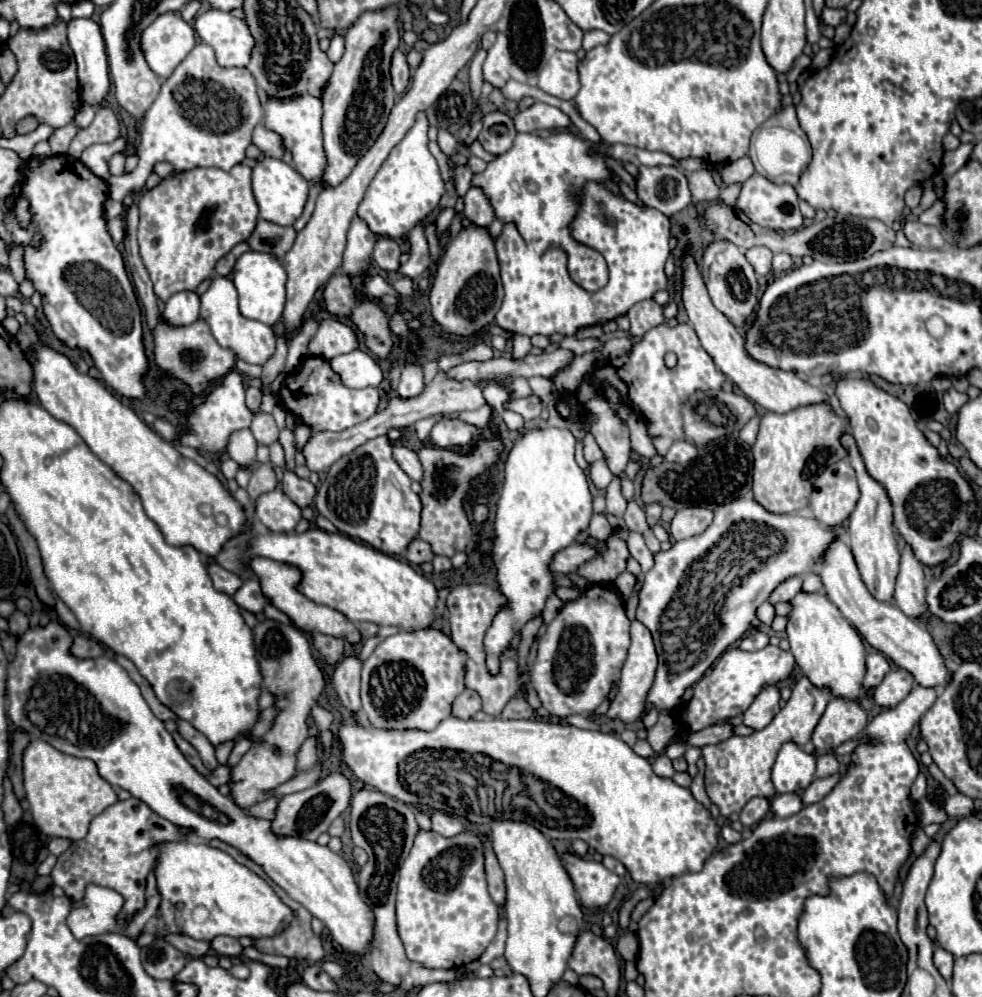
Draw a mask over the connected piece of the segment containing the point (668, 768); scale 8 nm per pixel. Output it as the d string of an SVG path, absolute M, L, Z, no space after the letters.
M658 754L654 758L654 764L652 764L654 772L658 776L664 776L664 778L672 778L674 776L674 768L672 768L672 760L666 756L666 754Z

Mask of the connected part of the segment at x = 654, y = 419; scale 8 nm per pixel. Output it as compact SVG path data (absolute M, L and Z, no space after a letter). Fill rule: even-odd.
M662 322L650 328L642 336L642 340L636 342L628 354L624 354L624 358L616 358L612 364L604 362L596 370L592 370L588 374L588 380L596 388L596 396L600 398L604 396L606 388L616 388L620 400L640 414L656 452L664 456L676 440L686 438L682 430L682 406L688 402L688 398L696 390L722 388L726 376L716 368L710 354L706 354L706 350L700 346L700 340L690 324L678 322L676 326L668 326L668 322ZM666 352L674 352L678 356L674 368L668 368L664 364Z

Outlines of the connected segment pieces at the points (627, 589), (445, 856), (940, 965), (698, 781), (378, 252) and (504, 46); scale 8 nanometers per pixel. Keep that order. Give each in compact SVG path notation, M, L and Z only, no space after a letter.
M622 572L616 580L614 580L614 586L616 586L616 590L618 590L618 594L626 600L632 592L634 592L634 586L636 586L636 582L638 582L638 578L634 576L634 574L630 574L630 572Z
M418 830L414 846L400 868L396 898L398 932L404 942L408 958L420 962L428 968L458 968L480 958L486 946L494 940L500 908L488 894L486 874L484 874L484 850L482 838L472 830L464 830L456 836L442 836L434 830Z
M940 946L934 950L934 966L946 980L950 980L950 976L952 976L952 962L954 962L954 956L948 954L948 950L944 950Z
M703 758L698 760L697 766L699 773L692 779L693 781L690 785L690 791L698 802L700 802L705 808L710 809L711 801L707 796L704 784L705 763Z
M378 238L374 246L374 264L384 272L396 272L400 268L400 248L392 238Z
M498 33L494 46L488 50L484 62L484 80L490 82L494 88L502 88L510 80L510 67L513 60L509 45L508 35Z

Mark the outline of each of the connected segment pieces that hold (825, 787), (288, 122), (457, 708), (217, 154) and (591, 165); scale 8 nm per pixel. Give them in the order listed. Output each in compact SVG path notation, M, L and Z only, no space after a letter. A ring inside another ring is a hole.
M840 770L838 774L828 776L828 778L816 778L806 790L802 790L802 794L800 794L802 804L808 806L808 804L814 804L814 802L820 802L842 776L844 776L844 770Z
M302 94L300 98L288 98L288 100L272 100L262 96L262 104L266 110L266 128L278 132L284 138L284 146L294 156L296 170L308 182L320 182L320 170L324 170L324 150L320 134L322 100L310 94Z
M468 688L452 704L452 716L462 720L470 720L478 710L482 710L482 700L474 690Z
M204 42L196 44L174 74L162 82L158 98L144 116L138 146L140 162L126 176L110 176L110 198L122 200L128 192L142 190L156 162L170 162L176 172L198 166L214 166L228 172L244 160L244 152L252 144L252 130L262 118L264 110L250 70L220 68L214 50ZM212 120L220 122L220 128L212 128Z
M562 130L560 134L550 134L546 138L538 134L518 134L514 146L508 152L488 162L484 172L472 176L470 186L476 186L484 192L494 210L494 218L504 224L512 222L524 238L526 246L538 256L542 256L552 246L560 246L568 252L576 244L570 234L570 224L578 214L584 186L588 182L606 182L610 178L610 168L604 160L606 156L612 156L620 164L632 162L636 166L680 166L684 172L694 172L708 166L702 158L676 160L666 152L650 152L636 146L608 142L596 146L578 132Z

